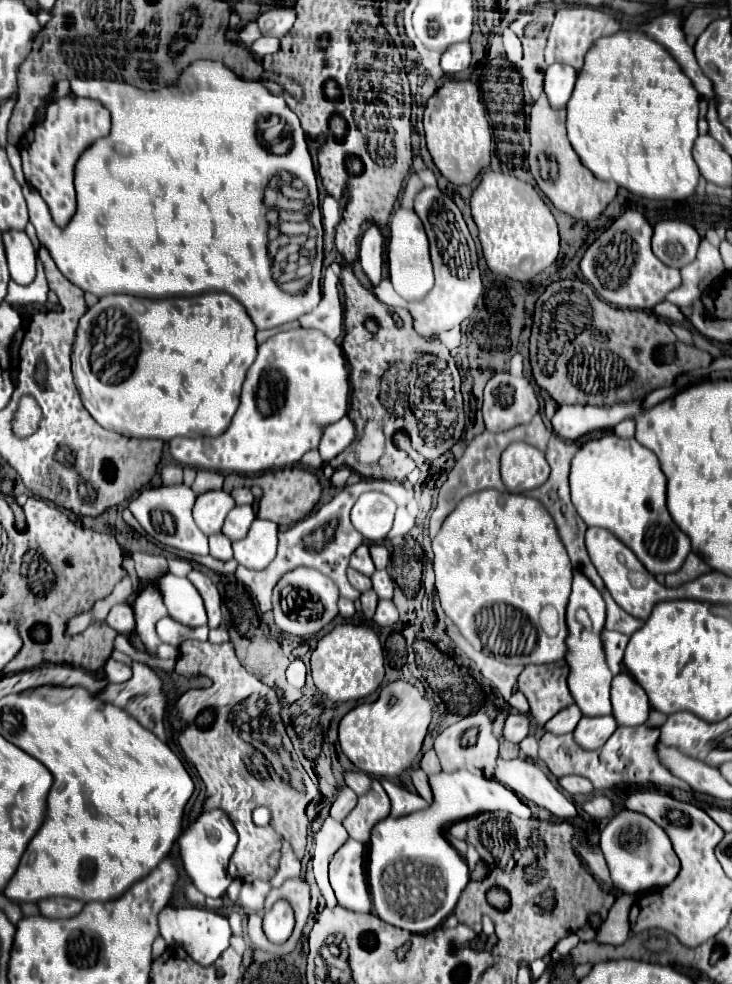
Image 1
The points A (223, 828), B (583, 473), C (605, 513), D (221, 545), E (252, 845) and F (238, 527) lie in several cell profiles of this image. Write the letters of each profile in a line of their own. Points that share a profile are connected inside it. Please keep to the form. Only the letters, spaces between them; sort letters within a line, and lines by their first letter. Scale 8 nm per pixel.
A
B C
D
E
F

